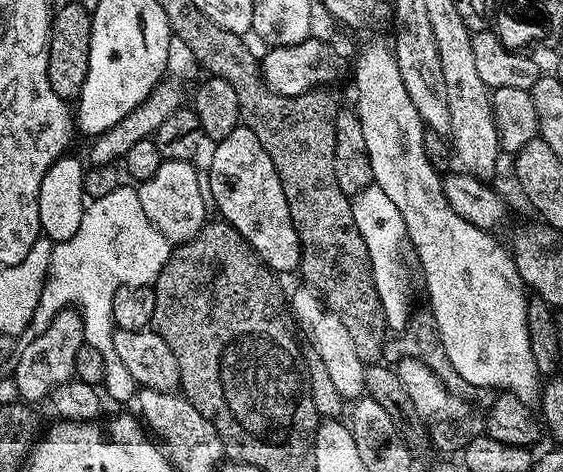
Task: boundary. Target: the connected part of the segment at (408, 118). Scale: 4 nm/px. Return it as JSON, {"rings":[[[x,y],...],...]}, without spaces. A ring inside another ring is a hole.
{"rings":[[[389,42],[366,43],[359,49],[358,60],[354,63],[354,91],[358,94],[356,110],[360,125],[364,129],[364,142],[368,145],[368,157],[372,161],[374,183],[380,189],[384,189],[386,196],[396,204],[396,209],[400,209],[400,217],[404,217],[409,246],[412,248],[413,254],[414,251],[418,254],[418,263],[422,266],[422,279],[426,282],[426,295],[430,298],[428,307],[433,312],[435,325],[439,329],[439,335],[443,339],[445,352],[448,353],[453,368],[460,373],[461,377],[464,377],[466,381],[470,381],[472,385],[479,389],[495,387],[493,389],[495,392],[509,393],[520,397],[528,404],[533,404],[540,395],[540,376],[536,369],[536,361],[532,361],[532,345],[528,345],[528,313],[526,312],[528,288],[522,282],[520,273],[516,269],[513,254],[507,248],[505,251],[493,239],[495,236],[491,232],[472,225],[472,221],[464,221],[464,217],[460,217],[460,213],[456,213],[452,210],[452,205],[448,205],[448,197],[444,197],[444,189],[442,188],[443,176],[430,164],[428,157],[424,153],[424,124],[420,113],[416,113],[416,105],[412,105],[412,97],[408,97],[408,89],[404,89],[404,80],[400,78],[400,69],[396,65],[396,57]]]}

